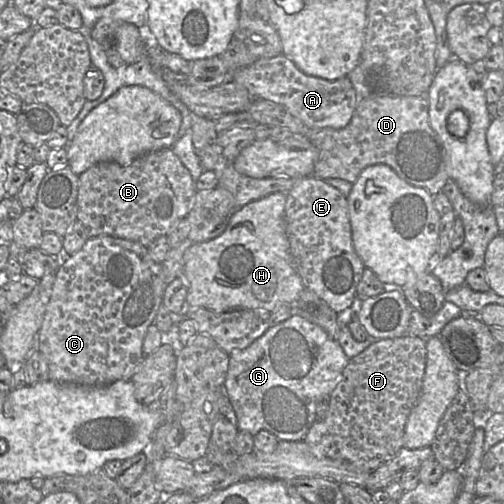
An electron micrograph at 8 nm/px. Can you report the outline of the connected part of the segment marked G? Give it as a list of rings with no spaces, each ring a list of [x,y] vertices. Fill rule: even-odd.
[[[293,313],[287,320],[272,325],[248,347],[233,351],[229,355],[224,393],[236,413],[238,431],[254,436],[266,430],[279,441],[303,441],[317,420],[317,404],[329,399],[349,359],[377,341],[355,340],[344,323],[340,323],[340,329],[339,339],[335,341],[320,326]]]

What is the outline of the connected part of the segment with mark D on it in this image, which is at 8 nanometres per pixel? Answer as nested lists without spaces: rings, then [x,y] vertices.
[[[370,95],[358,101],[347,126],[311,129],[306,136],[318,151],[311,176],[339,178],[354,183],[362,170],[386,164],[408,184],[426,189],[432,196],[450,180],[443,143],[429,124],[427,96]]]

